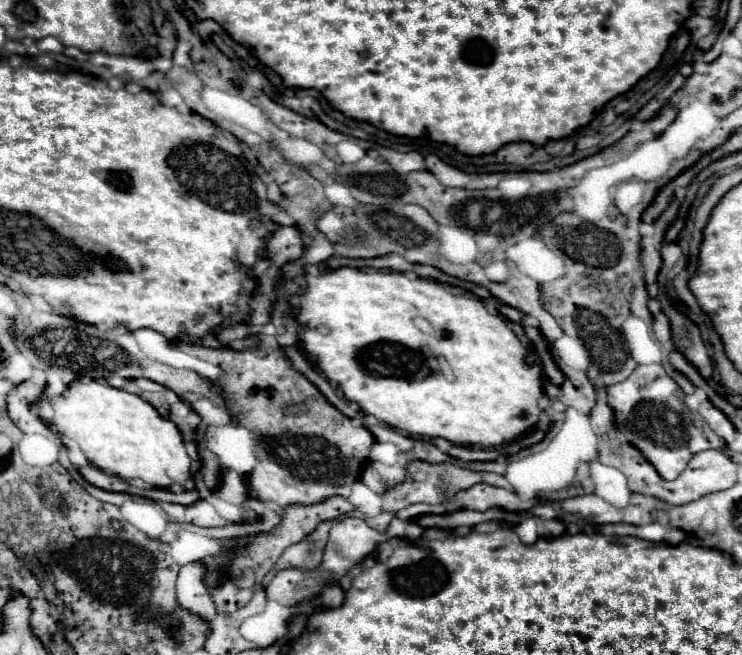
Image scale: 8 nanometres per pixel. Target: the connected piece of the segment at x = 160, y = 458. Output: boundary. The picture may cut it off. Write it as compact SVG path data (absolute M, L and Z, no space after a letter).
M70 383L62 397L52 399L54 423L60 435L78 441L88 461L94 461L102 471L120 479L142 479L158 489L168 489L172 483L194 479L192 459L186 453L180 427L160 415L142 397L114 389L102 383Z

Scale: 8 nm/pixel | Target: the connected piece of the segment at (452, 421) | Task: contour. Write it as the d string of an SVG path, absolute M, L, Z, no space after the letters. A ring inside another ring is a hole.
M342 267L342 269L332 269L326 271L318 277L306 275L308 279L308 293L304 297L300 297L300 311L296 321L300 323L300 333L298 333L298 341L302 341L304 349L308 353L314 353L318 359L318 367L320 371L324 371L324 375L328 377L328 381L336 381L340 385L340 389L344 391L348 401L354 401L360 405L360 409L366 415L372 415L388 425L392 425L394 429L412 433L412 435L424 435L424 437L444 437L450 443L456 445L482 445L482 447L490 447L490 445L502 445L506 441L514 441L516 437L520 437L522 433L526 433L528 429L532 429L538 423L538 415L540 415L540 407L538 407L538 399L544 395L544 373L542 373L542 365L540 363L530 363L526 361L528 349L524 349L524 345L520 343L520 339L516 337L516 333L508 327L506 319L500 313L490 313L484 303L474 296L458 296L452 295L450 291L446 291L446 287L442 283L432 279L416 277L413 272L395 271L360 271L360 269L350 269L350 267ZM438 357L444 357L454 373L454 381L448 381L440 369Z

